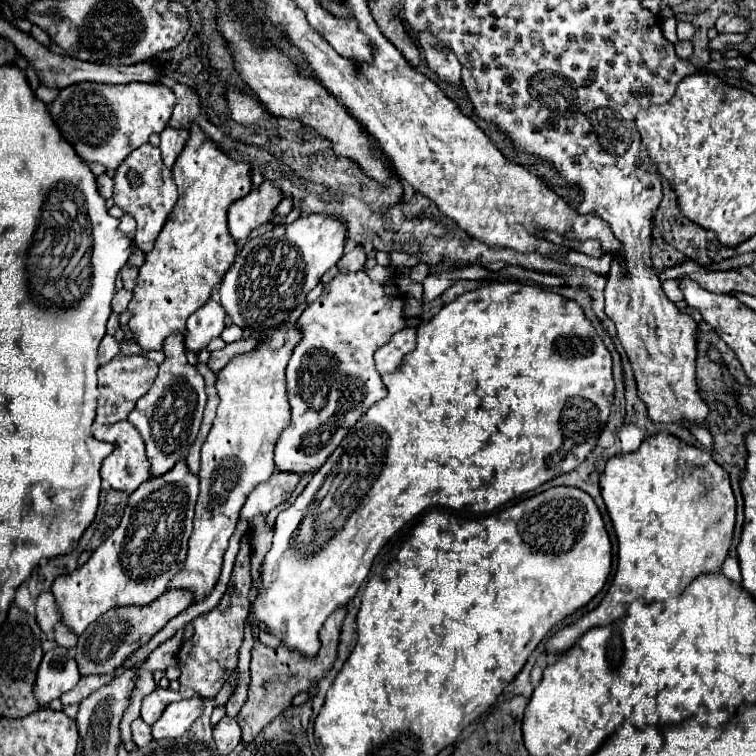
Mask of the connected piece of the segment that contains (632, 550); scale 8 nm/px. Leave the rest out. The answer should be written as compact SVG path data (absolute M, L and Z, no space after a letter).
M667 432L645 438L637 452L613 456L599 484L617 536L617 572L611 588L595 610L549 638L545 648L547 654L553 656L567 652L591 628L625 618L633 606L667 604L683 594L697 576L721 572L721 564L733 540L735 496L729 474L711 454Z

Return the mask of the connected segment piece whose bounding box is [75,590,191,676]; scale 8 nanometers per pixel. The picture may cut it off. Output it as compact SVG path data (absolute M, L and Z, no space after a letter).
M165 592L155 600L155 604L147 604L147 608L113 608L111 612L103 614L83 636L79 636L77 642L77 654L75 660L79 664L81 676L89 674L111 674L115 672L125 658L129 658L137 648L147 644L171 618L175 618L179 612L183 612L187 606L191 606L191 596L187 592Z

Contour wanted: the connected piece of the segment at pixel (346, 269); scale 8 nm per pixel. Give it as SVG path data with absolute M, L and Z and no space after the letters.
M355 246L349 254L345 254L345 256L339 260L337 268L339 268L339 272L341 272L341 274L353 274L353 272L363 270L365 260L367 260L367 258L365 258L363 248L361 248L361 246Z

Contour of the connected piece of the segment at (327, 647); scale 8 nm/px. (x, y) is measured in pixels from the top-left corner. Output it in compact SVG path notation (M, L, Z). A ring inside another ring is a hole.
M347 608L335 610L323 624L321 632L319 632L319 640L321 640L321 650L315 658L311 660L303 660L303 656L299 656L299 652L291 652L283 646L279 648L267 648L261 642L255 644L253 652L251 652L251 684L249 684L249 696L247 702L243 704L243 708L237 714L237 722L241 726L241 742L249 744L251 740L257 738L257 734L269 724L273 722L285 708L291 706L291 700L299 694L299 692L307 692L313 686L313 680L309 678L327 678L335 658L337 658L337 646L339 646L339 634L341 634L341 624L343 618L347 614Z

